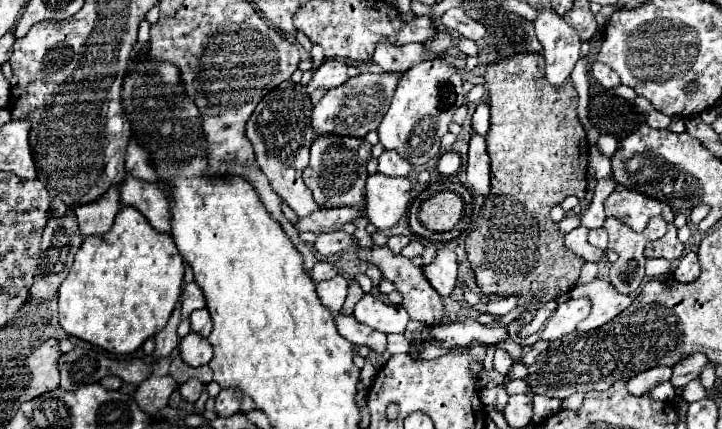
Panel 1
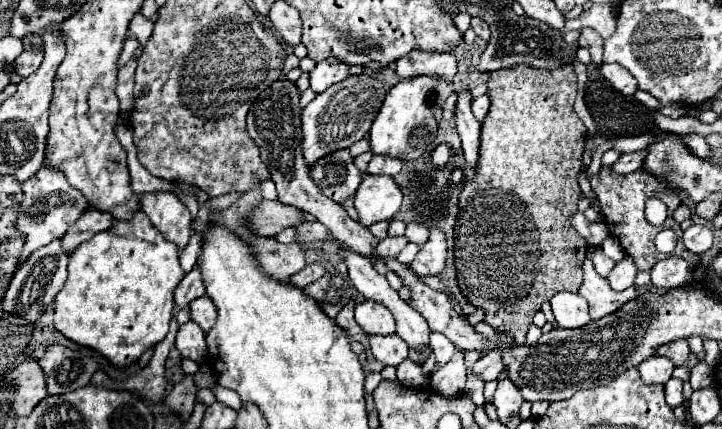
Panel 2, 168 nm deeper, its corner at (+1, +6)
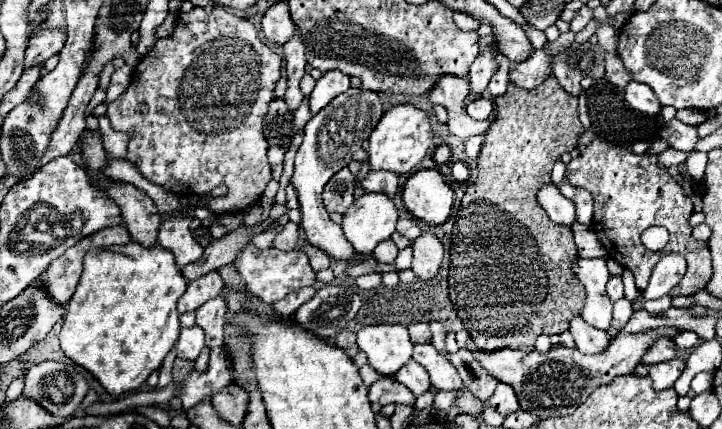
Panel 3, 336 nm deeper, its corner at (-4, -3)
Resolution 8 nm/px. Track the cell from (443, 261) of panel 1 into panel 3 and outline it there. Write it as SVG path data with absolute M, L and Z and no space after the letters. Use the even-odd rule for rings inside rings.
M424 232L412 242L412 250L414 250L414 260L412 260L414 274L422 280L436 276L444 256L442 242L432 232Z

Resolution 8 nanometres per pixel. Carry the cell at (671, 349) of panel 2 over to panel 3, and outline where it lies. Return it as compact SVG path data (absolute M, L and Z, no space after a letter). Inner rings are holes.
M658 338L648 350L646 354L642 356L642 362L644 364L658 364L658 362L666 362L666 360L672 360L676 358L676 346L670 338Z

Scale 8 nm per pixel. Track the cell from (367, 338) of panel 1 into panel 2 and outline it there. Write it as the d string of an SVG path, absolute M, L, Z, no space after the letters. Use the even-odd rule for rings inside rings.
M365 335L375 359L383 365L399 365L407 357L407 343L399 335Z

